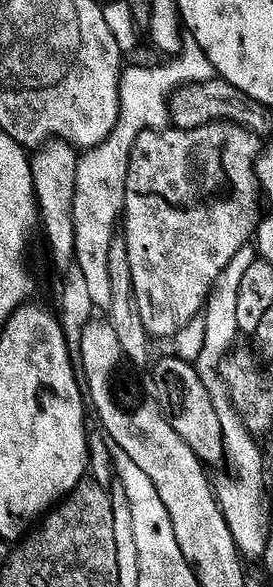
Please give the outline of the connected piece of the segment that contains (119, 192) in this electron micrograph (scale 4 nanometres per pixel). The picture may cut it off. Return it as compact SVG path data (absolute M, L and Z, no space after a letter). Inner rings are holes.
M184 31L181 35L181 45L178 50L170 57L169 60L163 64L156 63L150 66L139 65L130 63L126 65L121 71L119 76L119 86L118 86L118 100L119 100L119 117L117 122L113 126L113 130L108 134L102 142L97 146L86 149L79 156L79 161L77 162L77 186L75 187L75 193L73 194L73 222L75 223L75 262L79 263L81 268L87 268L87 279L86 284L91 284L91 294L90 297L94 304L94 307L99 310L107 310L110 306L110 280L109 280L109 271L108 271L108 257L109 257L109 248L113 243L113 237L115 228L117 232L117 225L120 223L122 214L123 214L123 199L125 198L125 178L127 177L127 167L129 166L131 152L133 150L134 143L137 142L137 138L147 129L150 128L165 128L169 124L169 97L172 92L175 92L176 89L183 87L187 84L196 84L197 82L209 82L210 80L216 79L215 67L213 62L209 62L209 58L205 58L205 50L201 50L201 46L196 39L193 38L191 32Z

